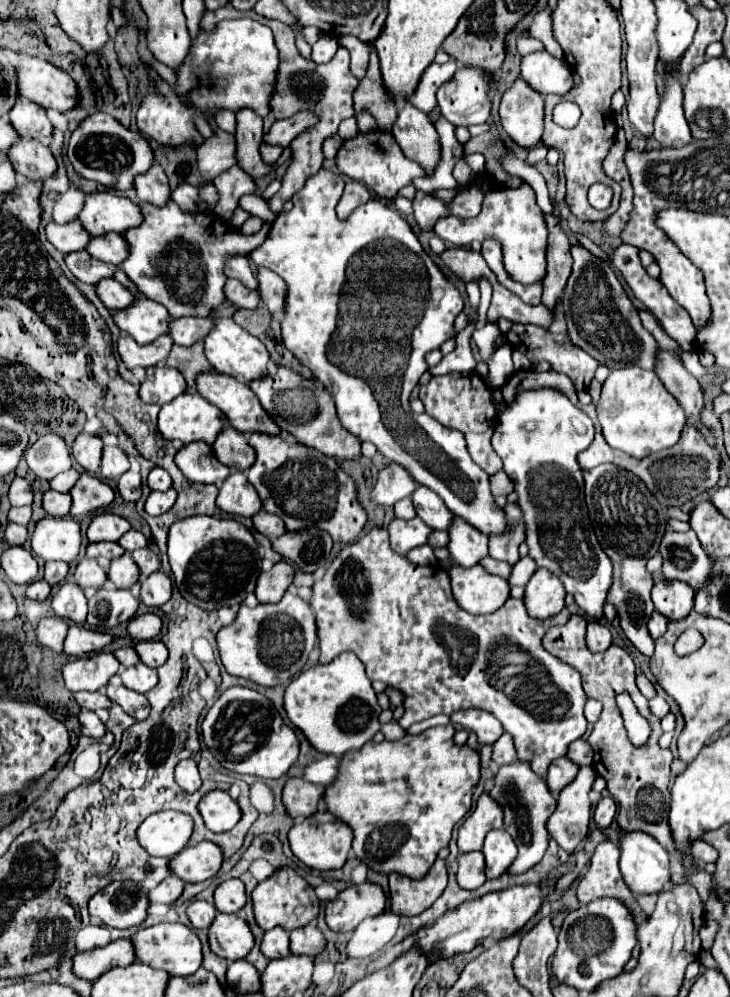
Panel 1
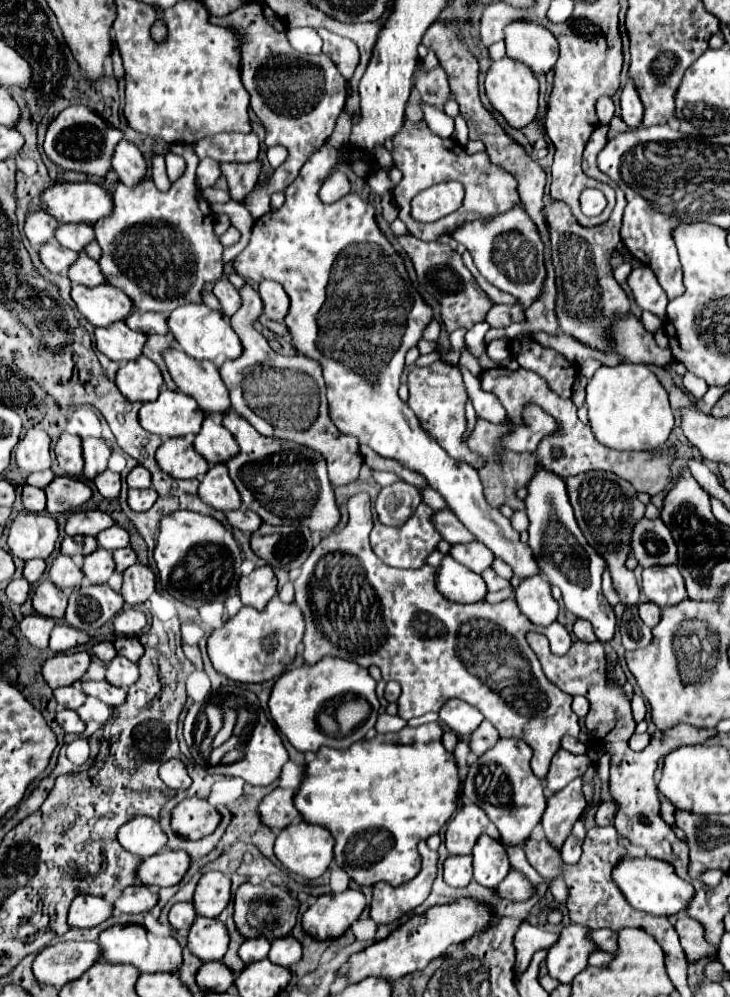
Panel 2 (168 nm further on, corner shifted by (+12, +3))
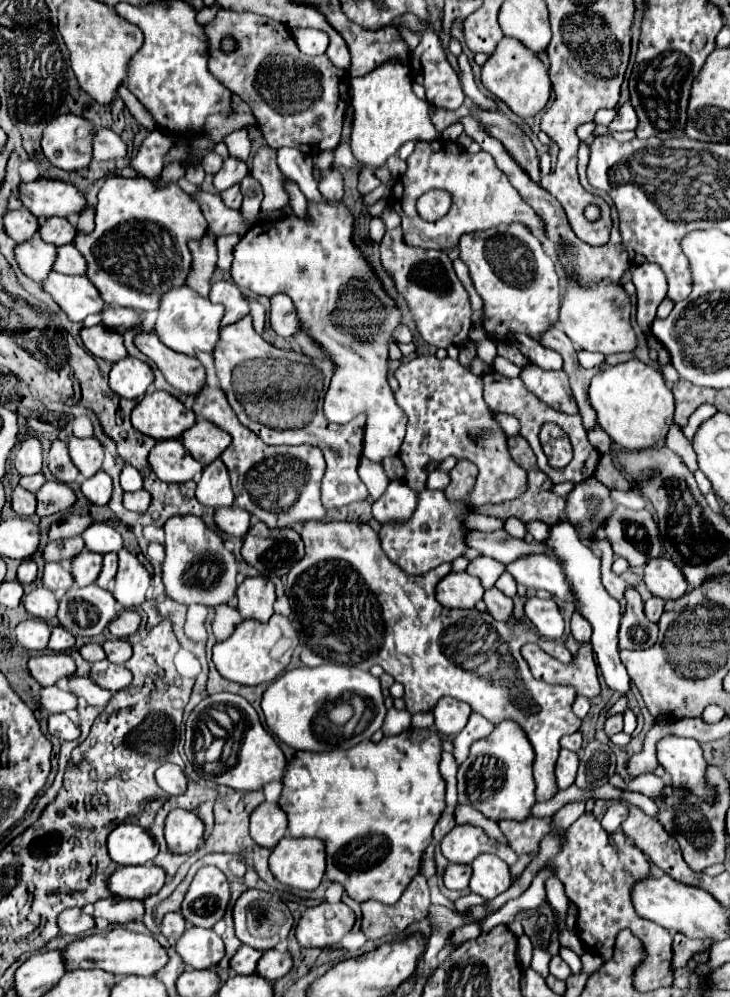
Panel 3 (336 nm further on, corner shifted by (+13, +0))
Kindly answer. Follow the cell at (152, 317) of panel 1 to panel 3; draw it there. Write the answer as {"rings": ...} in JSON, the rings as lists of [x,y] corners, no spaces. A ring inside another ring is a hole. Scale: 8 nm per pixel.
{"rings":[[[51,272],[43,286],[73,322],[83,322],[89,314],[101,314],[107,308],[99,290],[87,276],[65,276]]]}

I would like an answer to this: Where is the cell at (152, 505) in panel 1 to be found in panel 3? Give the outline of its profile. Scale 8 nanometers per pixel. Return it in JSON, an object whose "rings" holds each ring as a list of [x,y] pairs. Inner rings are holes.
{"rings":[[[147,490],[123,494],[123,506],[131,512],[145,512],[149,508],[149,504],[151,504],[151,494]]]}

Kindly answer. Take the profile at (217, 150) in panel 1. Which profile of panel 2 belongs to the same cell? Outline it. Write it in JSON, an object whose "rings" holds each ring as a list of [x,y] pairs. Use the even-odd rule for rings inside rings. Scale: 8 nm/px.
{"rings":[[[176,143],[176,155],[184,157],[186,171],[176,183],[172,183],[168,191],[158,191],[148,179],[134,187],[116,183],[112,191],[114,211],[106,219],[98,219],[98,223],[92,225],[96,241],[102,249],[98,265],[106,277],[106,283],[122,289],[132,299],[136,311],[156,311],[168,315],[184,303],[202,303],[200,291],[204,283],[218,281],[222,277],[224,247],[214,233],[214,213],[196,185],[196,165],[200,159],[196,157],[192,145],[186,143]]]}

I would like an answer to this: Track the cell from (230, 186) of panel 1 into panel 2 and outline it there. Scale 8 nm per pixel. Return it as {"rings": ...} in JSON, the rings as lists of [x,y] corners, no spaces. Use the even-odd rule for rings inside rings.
{"rings":[[[200,159],[198,163],[198,169],[196,169],[196,181],[198,181],[198,187],[204,189],[204,187],[212,187],[216,183],[216,179],[220,177],[220,169],[218,169],[218,161],[214,159]]]}

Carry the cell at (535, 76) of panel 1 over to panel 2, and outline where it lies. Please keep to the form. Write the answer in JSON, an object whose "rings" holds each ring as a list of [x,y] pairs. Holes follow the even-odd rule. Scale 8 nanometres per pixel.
{"rings":[[[512,21],[506,25],[506,55],[526,63],[536,75],[548,73],[558,59],[556,37],[538,23]]]}

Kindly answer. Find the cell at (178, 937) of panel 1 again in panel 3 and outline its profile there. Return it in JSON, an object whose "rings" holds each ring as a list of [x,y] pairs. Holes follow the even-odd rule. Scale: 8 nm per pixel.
{"rings":[[[117,926],[117,928],[113,928],[109,932],[103,932],[103,934],[93,934],[93,936],[79,938],[79,940],[71,942],[71,946],[67,946],[63,954],[65,954],[67,970],[101,968],[101,970],[111,972],[111,974],[115,974],[119,978],[129,976],[129,974],[153,976],[169,962],[167,950],[155,938],[131,932],[131,930],[123,928],[123,926]]]}

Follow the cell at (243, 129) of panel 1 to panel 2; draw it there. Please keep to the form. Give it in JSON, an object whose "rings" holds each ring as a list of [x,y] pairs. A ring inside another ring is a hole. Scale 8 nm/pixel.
{"rings":[[[220,163],[222,175],[228,181],[228,193],[230,199],[242,201],[258,183],[260,175],[260,163],[248,163],[248,165],[238,165],[238,163]]]}

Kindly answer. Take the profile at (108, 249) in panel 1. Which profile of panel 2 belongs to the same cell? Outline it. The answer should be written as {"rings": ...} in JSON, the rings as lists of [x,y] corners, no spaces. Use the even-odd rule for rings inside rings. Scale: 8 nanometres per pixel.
{"rings":[[[60,223],[56,231],[56,239],[60,245],[72,251],[82,251],[84,245],[94,239],[94,229],[92,225],[86,223]]]}

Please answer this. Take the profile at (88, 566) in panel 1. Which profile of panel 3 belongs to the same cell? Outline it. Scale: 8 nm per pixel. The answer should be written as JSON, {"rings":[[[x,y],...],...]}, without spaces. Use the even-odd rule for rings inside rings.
{"rings":[[[51,562],[51,564],[45,564],[45,570],[43,570],[43,586],[53,590],[53,592],[65,592],[69,590],[73,584],[73,576],[71,572],[63,570],[63,566],[59,562]]]}

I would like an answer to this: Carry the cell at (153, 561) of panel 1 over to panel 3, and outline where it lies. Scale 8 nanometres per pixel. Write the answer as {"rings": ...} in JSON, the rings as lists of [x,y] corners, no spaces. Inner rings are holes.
{"rings":[[[109,552],[109,554],[103,556],[103,570],[101,570],[99,578],[97,578],[97,584],[99,584],[101,588],[107,588],[109,580],[115,578],[115,574],[117,574],[117,566],[119,566],[119,558],[117,558],[115,552]]]}

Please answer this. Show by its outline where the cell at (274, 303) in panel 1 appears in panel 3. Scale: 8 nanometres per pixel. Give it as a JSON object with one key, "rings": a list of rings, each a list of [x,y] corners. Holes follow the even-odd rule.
{"rings":[[[287,294],[271,296],[269,324],[283,338],[291,338],[297,332],[297,328],[301,330],[301,324],[297,322],[295,306],[293,306],[293,302],[291,302],[291,298]]]}

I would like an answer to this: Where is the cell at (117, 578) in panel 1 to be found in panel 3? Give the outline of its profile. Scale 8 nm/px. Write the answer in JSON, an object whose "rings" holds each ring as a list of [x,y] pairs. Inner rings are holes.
{"rings":[[[83,550],[81,554],[77,554],[73,558],[73,578],[79,586],[89,586],[97,580],[99,572],[101,572],[101,562],[103,562],[103,556],[97,554],[97,552],[91,552],[91,550]]]}

